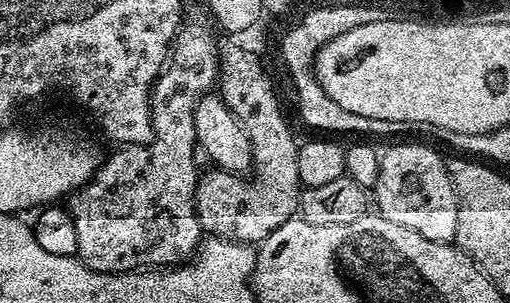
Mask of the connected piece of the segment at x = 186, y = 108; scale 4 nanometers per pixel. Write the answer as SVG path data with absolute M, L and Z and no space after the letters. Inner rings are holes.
M192 21L181 24L175 39L172 41L172 51L168 54L168 64L160 72L156 84L152 87L152 132L154 134L149 145L126 145L117 148L117 153L112 153L108 158L103 158L102 164L97 168L93 177L89 179L81 189L76 190L67 198L66 208L74 219L74 231L78 231L78 257L89 269L96 273L126 273L129 271L147 271L153 269L171 269L175 266L185 264L196 256L202 244L202 230L200 220L196 214L196 153L198 157L198 146L196 144L196 132L194 131L194 111L196 104L205 94L211 94L217 88L220 76L220 49L216 45L216 37L200 21Z

